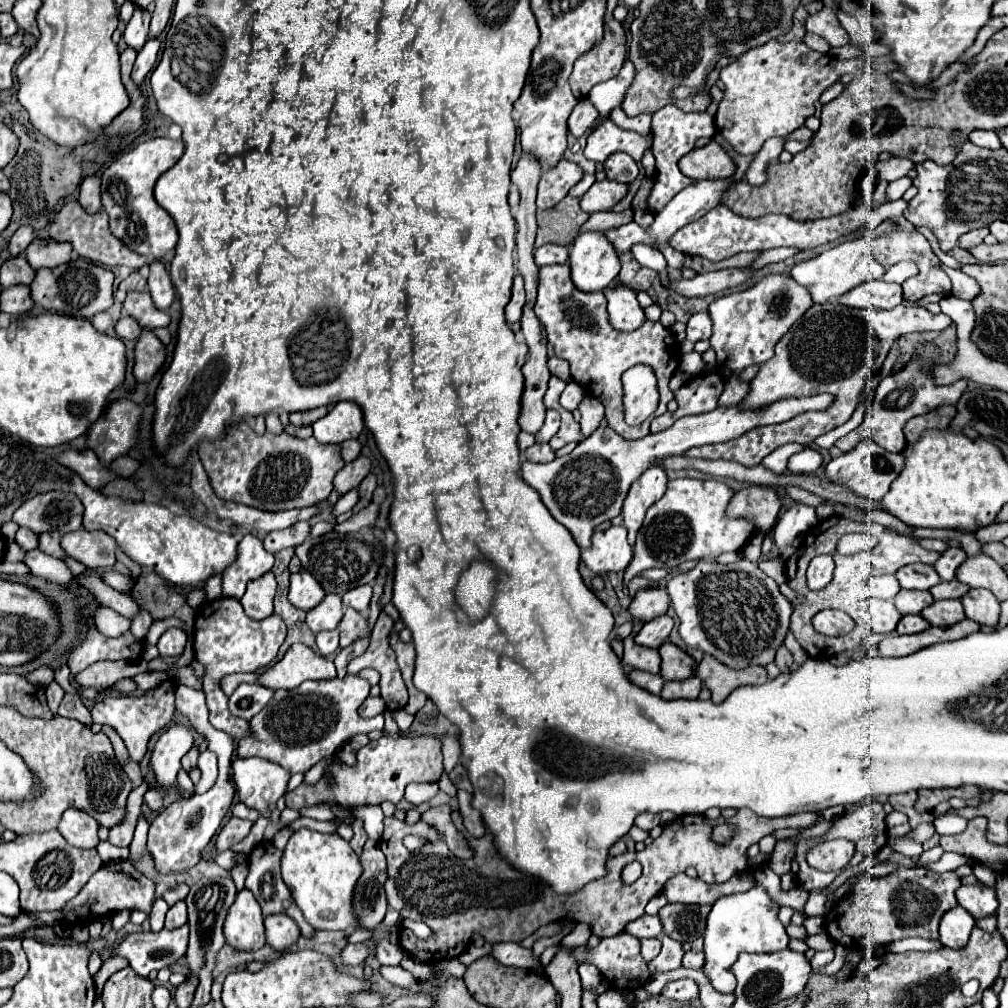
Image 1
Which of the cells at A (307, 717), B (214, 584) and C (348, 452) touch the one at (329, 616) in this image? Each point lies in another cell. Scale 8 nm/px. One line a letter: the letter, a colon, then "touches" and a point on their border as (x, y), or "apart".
A: apart
B: apart
C: apart

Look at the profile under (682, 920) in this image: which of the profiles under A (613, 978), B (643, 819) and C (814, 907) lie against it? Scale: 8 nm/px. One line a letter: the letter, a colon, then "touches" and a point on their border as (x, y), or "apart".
A: apart
B: apart
C: apart

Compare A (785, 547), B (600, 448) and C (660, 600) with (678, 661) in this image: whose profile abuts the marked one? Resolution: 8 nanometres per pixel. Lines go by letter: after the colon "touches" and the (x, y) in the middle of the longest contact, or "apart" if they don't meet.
A: apart
B: apart
C: apart

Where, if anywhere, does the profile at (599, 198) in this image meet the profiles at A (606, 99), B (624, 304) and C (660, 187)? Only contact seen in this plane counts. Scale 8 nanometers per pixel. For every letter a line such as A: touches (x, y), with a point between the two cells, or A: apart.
A: apart
B: apart
C: apart

